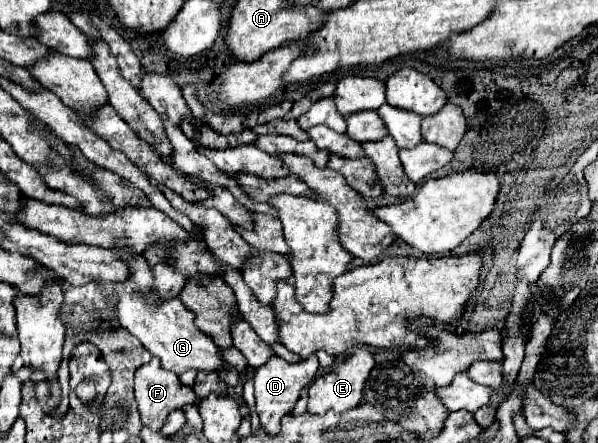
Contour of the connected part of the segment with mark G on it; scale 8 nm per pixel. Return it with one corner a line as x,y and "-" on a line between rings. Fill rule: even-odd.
127,251
121,253
121,257
125,259
125,263
129,263
131,277
125,283
101,283
103,293
107,297
111,295
119,297
119,303
115,307
119,325
127,329
131,335
135,335
143,343
143,347
151,351
155,357
159,357
163,367
167,371
173,371
175,375
181,375
189,369
203,371
203,373
229,371
227,361
221,359
221,349
213,343
211,335
197,329
197,325
193,323
195,313
189,311
181,303
181,299
171,299
169,303
159,303
159,305
151,305
145,299
145,295
149,295
149,287
153,279
151,267
147,265
147,261
141,255
127,255
-
137,289
141,289
141,293
137,293

